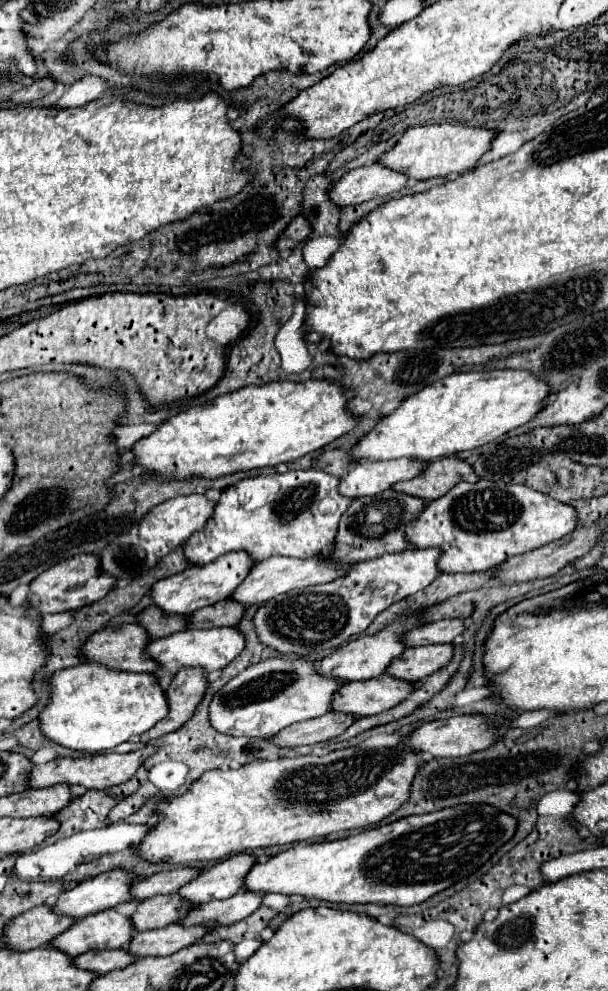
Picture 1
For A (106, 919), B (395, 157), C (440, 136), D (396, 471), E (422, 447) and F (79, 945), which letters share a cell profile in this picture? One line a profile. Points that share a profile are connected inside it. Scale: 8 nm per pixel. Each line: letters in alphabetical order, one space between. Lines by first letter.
A F
B C
D
E

